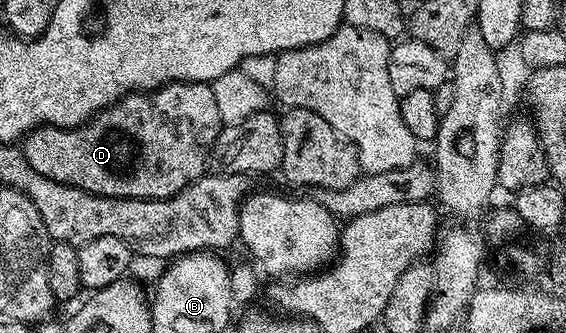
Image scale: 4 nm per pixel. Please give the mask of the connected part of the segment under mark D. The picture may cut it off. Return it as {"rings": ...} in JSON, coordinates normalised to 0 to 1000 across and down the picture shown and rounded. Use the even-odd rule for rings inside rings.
{"rings":[[[299,246],[274,270],[263,270],[253,282],[235,282],[205,303],[203,312],[194,315],[193,324],[182,324],[155,369],[145,372],[138,384],[94,384],[90,378],[60,384],[48,408],[41,411],[39,441],[42,471],[49,477],[49,495],[60,511],[67,511],[67,523],[74,523],[104,553],[122,553],[175,589],[200,589],[201,595],[223,595],[224,601],[284,601],[314,583],[330,553],[339,553],[352,529],[362,526],[360,489],[364,495],[369,489],[375,429],[385,414],[390,381],[392,369],[373,249]]]}

